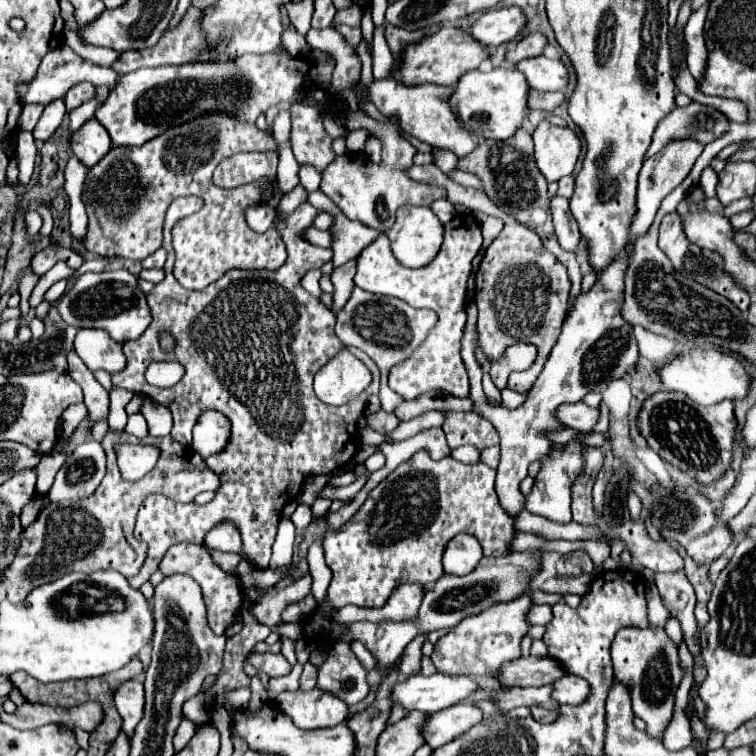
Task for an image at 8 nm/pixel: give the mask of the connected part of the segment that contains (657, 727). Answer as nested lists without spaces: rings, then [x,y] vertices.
[[[648,625],[646,629],[620,629],[612,645],[612,665],[614,677],[630,687],[636,717],[646,721],[648,735],[658,739],[674,713],[674,695],[684,677],[678,659],[678,645],[666,637],[664,627]]]

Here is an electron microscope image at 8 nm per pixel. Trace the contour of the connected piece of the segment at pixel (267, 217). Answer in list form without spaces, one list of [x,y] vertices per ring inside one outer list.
[[[266,204],[257,207],[248,207],[245,211],[245,220],[250,229],[257,233],[264,233],[274,226],[275,211]]]

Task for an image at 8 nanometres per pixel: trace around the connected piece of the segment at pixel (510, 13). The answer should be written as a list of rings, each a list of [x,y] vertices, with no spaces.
[[[502,7],[502,9],[488,9],[470,27],[470,31],[480,43],[488,47],[498,47],[518,37],[526,25],[528,19],[520,7]]]

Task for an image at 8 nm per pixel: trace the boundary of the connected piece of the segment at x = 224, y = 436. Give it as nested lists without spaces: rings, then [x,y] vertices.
[[[204,411],[194,427],[192,449],[208,459],[210,455],[220,453],[230,439],[230,421],[218,411]]]

